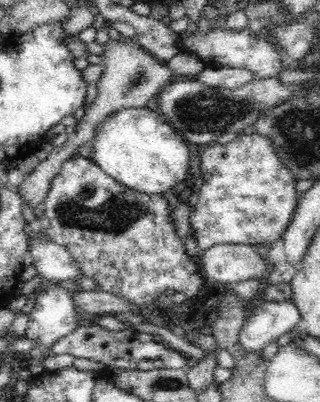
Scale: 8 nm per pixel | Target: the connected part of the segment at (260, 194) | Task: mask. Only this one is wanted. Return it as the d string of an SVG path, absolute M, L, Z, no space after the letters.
M256 133L238 134L234 141L226 145L207 145L202 151L202 177L204 181L200 187L198 201L189 217L200 252L219 244L272 245L282 239L297 208L294 185L298 178L294 178L294 171L285 165L270 138Z

